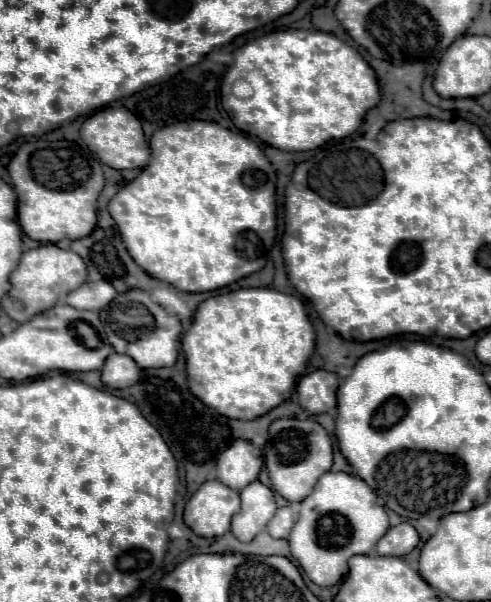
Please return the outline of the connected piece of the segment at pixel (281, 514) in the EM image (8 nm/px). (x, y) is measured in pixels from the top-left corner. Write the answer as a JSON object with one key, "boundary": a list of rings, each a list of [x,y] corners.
{"boundary":[[[294,506],[278,508],[278,512],[274,514],[272,522],[268,522],[266,532],[268,532],[272,538],[288,538],[288,534],[290,534],[290,530],[292,530],[294,522],[296,522]]]}

